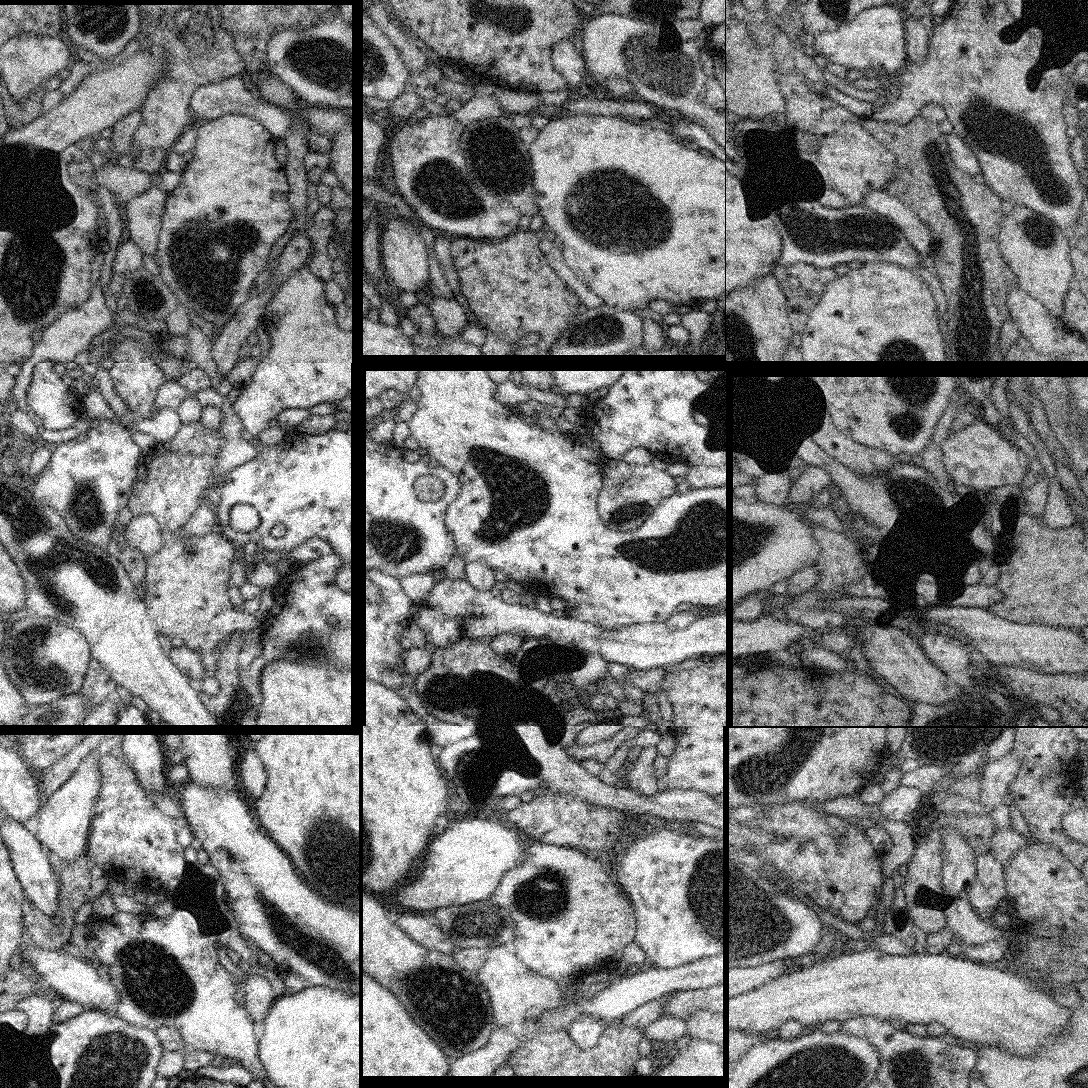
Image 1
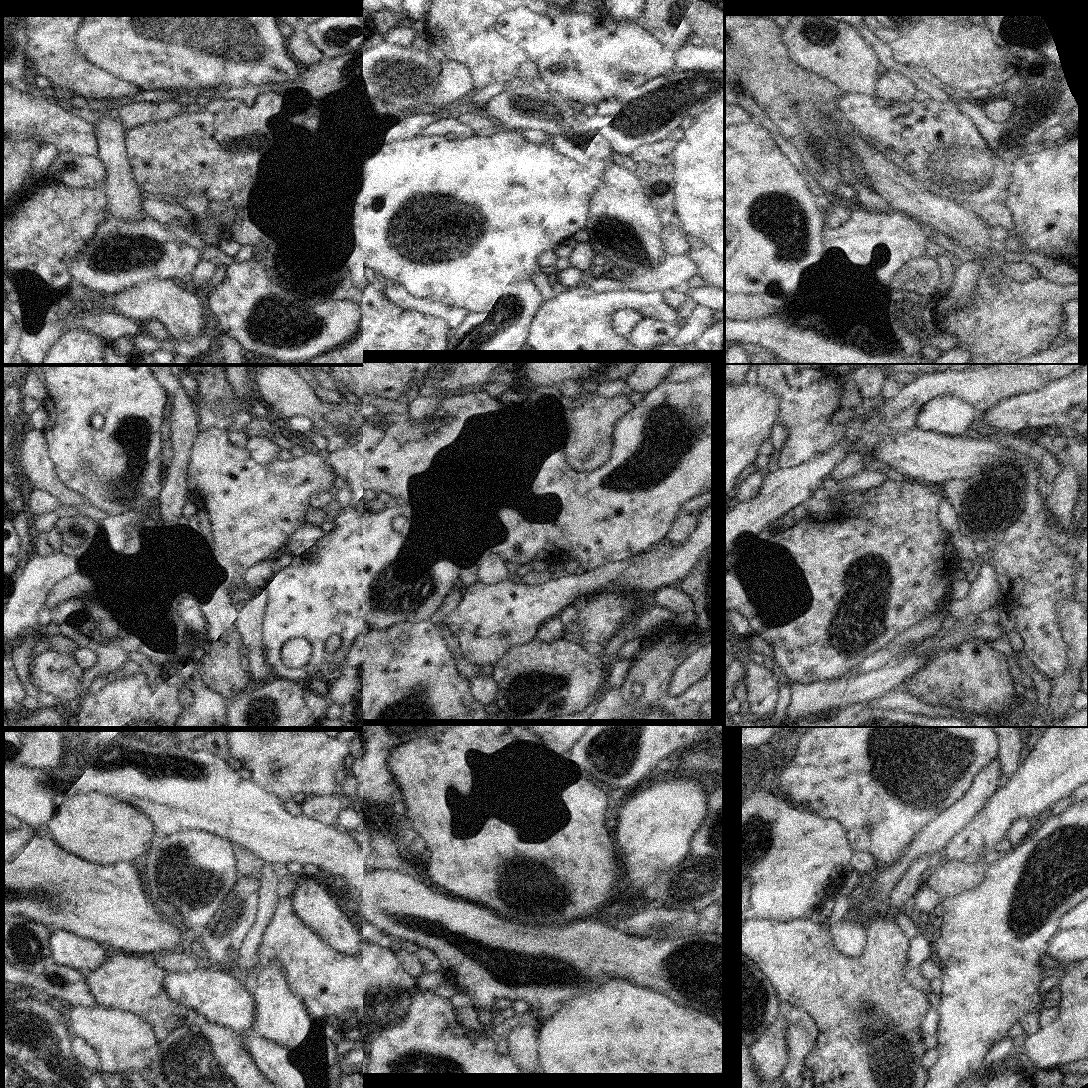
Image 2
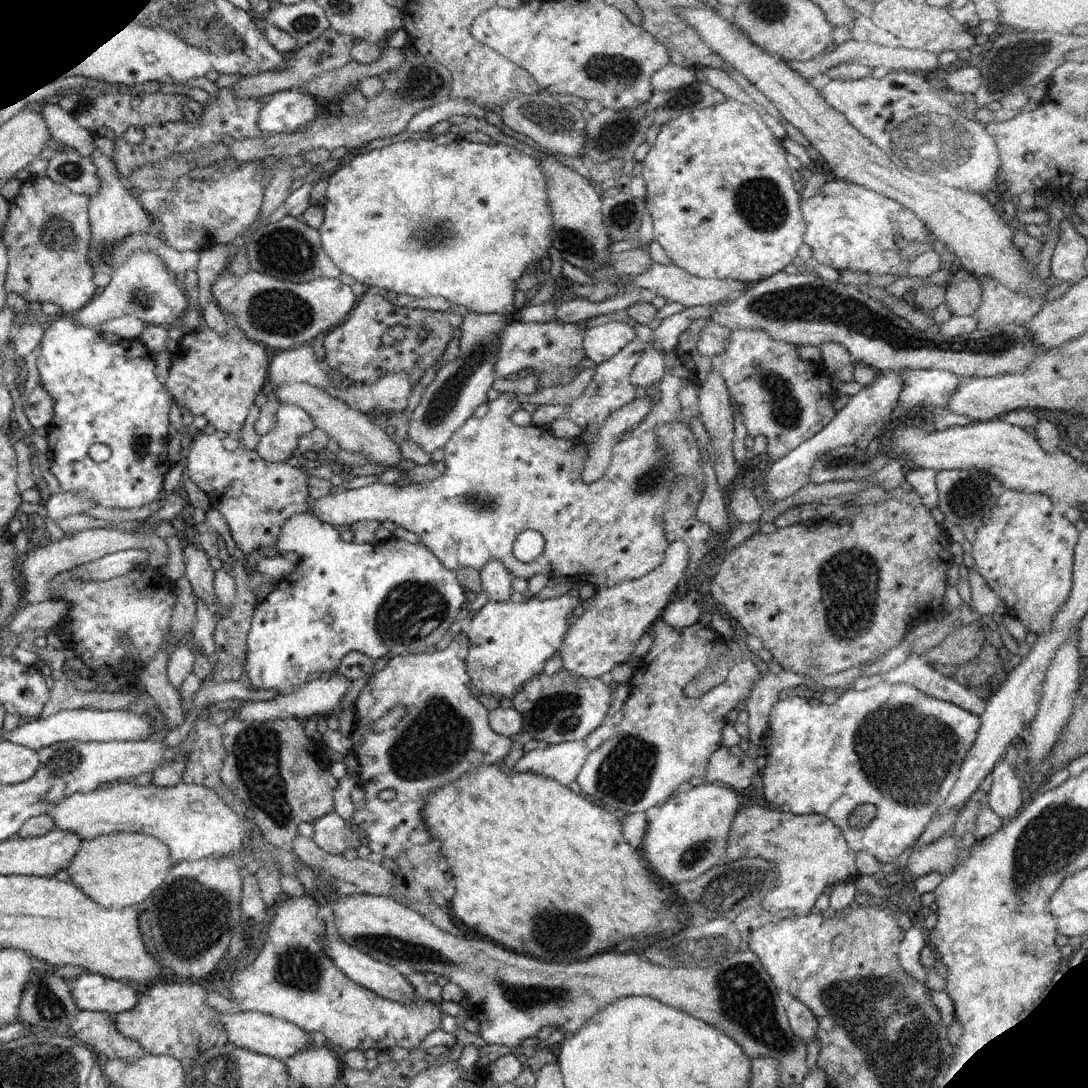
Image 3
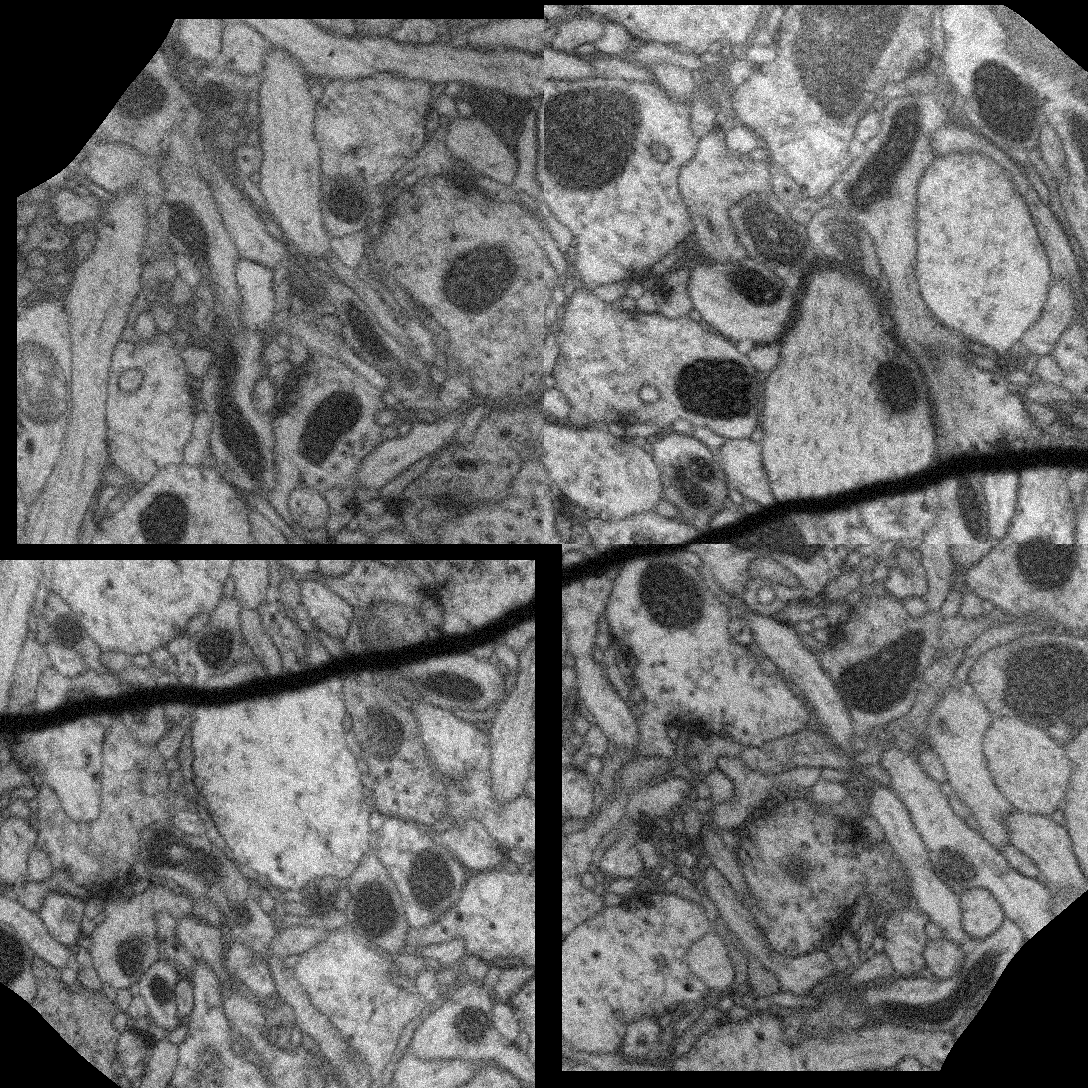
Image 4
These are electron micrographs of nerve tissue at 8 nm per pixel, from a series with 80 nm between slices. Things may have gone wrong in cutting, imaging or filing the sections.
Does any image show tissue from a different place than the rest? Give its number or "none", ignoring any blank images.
none

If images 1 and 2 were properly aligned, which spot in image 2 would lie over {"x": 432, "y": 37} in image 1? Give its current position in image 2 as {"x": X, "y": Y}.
{"x": 195, "y": 194}

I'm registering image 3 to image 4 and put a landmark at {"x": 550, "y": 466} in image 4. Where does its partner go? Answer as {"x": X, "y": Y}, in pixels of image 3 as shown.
{"x": 630, "y": 586}

